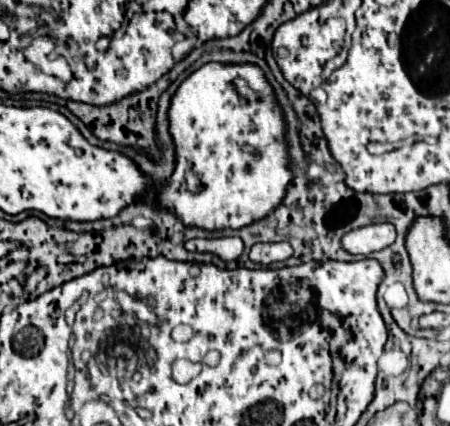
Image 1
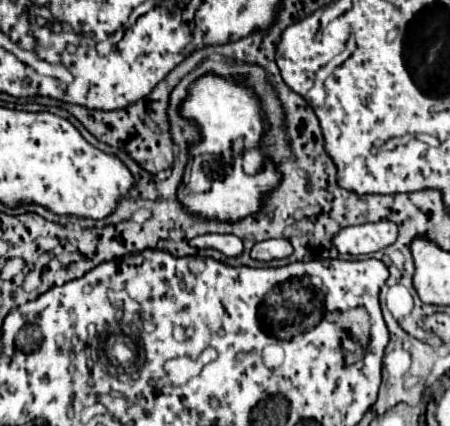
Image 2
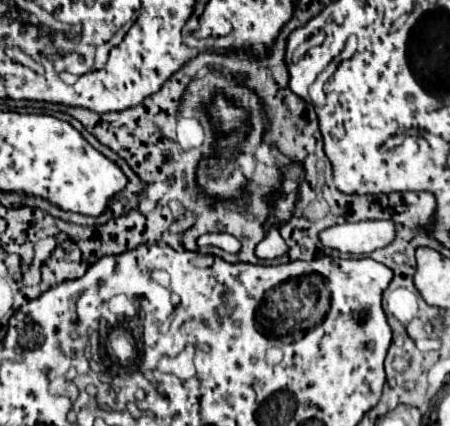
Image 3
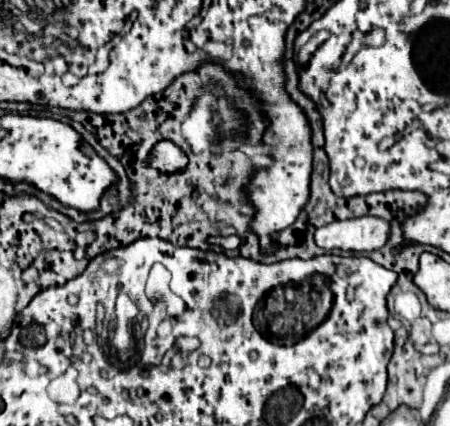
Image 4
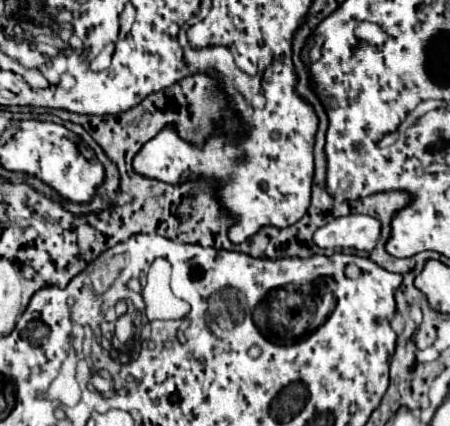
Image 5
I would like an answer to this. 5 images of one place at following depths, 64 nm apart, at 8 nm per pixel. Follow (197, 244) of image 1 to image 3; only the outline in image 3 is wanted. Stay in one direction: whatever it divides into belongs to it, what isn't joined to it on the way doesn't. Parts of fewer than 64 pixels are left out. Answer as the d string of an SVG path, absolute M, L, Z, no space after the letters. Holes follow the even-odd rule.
M225 232L207 233L200 236L198 238L198 246L215 246L224 250L224 252L230 252L230 254L236 254L242 248L238 238L234 238L234 236L230 236L230 234Z

